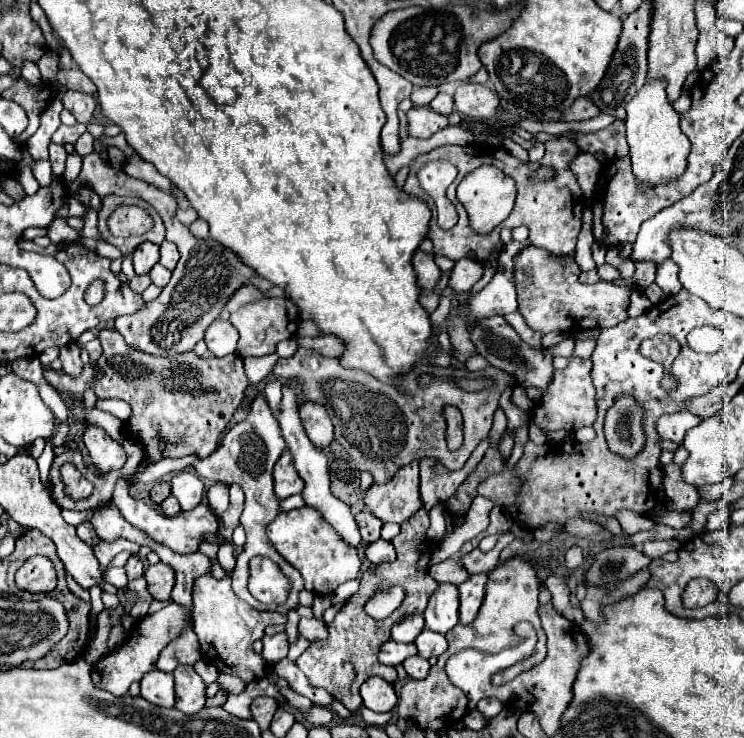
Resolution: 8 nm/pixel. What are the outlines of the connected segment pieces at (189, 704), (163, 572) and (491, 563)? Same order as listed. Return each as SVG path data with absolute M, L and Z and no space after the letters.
M176 667L174 669L176 679L176 709L184 711L186 715L194 715L204 707L206 701L206 685L202 677L194 671L194 667Z
M150 565L144 573L147 590L154 599L168 601L174 587L174 569L168 565Z
M504 533L504 535L498 539L498 543L496 543L496 547L494 547L492 551L484 553L484 551L480 551L480 549L474 549L474 551L470 551L468 555L460 557L460 563L466 567L466 571L468 571L470 575L474 575L474 573L490 573L490 571L498 565L498 557L500 557L502 549L504 549L512 539L514 539L512 533Z

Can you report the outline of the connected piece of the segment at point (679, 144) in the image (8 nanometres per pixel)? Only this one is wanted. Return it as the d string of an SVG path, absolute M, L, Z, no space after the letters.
M652 81L646 83L636 97L626 105L626 137L630 145L632 171L636 175L636 183L640 191L654 189L658 185L666 185L674 179L682 177L686 171L686 157L690 153L690 141L680 131L680 117L666 97L666 83Z

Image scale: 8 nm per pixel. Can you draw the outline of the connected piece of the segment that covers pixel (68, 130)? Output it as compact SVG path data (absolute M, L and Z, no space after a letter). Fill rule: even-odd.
M76 123L76 125L72 125L72 127L60 125L60 127L56 129L56 133L52 135L52 143L58 143L58 145L76 143L78 137L80 137L84 131L86 131L86 125L80 125L80 123Z

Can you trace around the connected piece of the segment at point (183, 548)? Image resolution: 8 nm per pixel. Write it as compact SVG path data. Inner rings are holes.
M122 481L116 483L112 501L116 503L116 507L120 509L122 517L124 517L130 525L134 525L134 527L146 531L154 541L158 541L158 543L162 543L162 545L166 545L166 547L170 547L170 549L180 554L197 552L198 545L200 545L200 535L202 535L202 533L214 533L214 531L218 531L218 517L208 509L208 505L198 505L198 507L192 509L192 511L180 511L180 513L174 515L174 517L166 517L166 515L162 515L158 509L154 509L154 507L142 503L142 501L132 499L132 497L128 495L128 489L124 487Z

